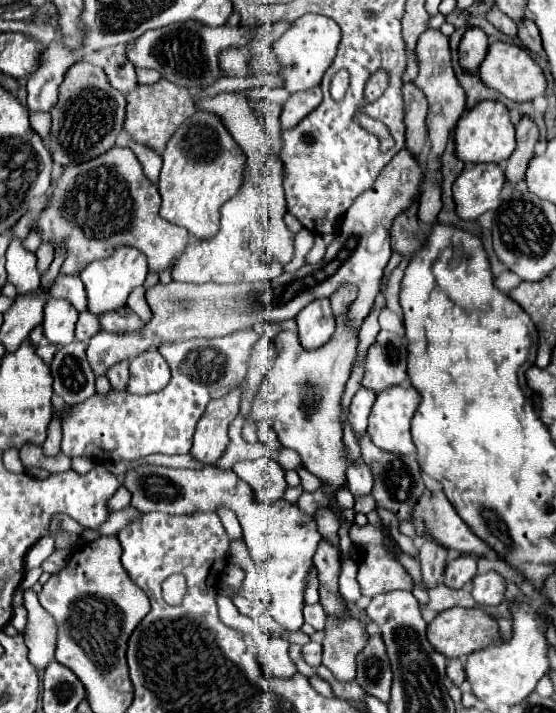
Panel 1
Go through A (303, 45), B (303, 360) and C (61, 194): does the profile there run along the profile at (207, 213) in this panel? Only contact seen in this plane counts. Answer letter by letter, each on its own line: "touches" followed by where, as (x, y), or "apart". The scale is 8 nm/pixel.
A: apart
B: apart
C: touches (166, 219)

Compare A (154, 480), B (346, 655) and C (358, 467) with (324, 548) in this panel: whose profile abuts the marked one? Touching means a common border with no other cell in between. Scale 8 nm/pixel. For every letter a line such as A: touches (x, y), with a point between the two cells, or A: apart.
A: touches (315, 550)
B: touches (341, 605)
C: apart

